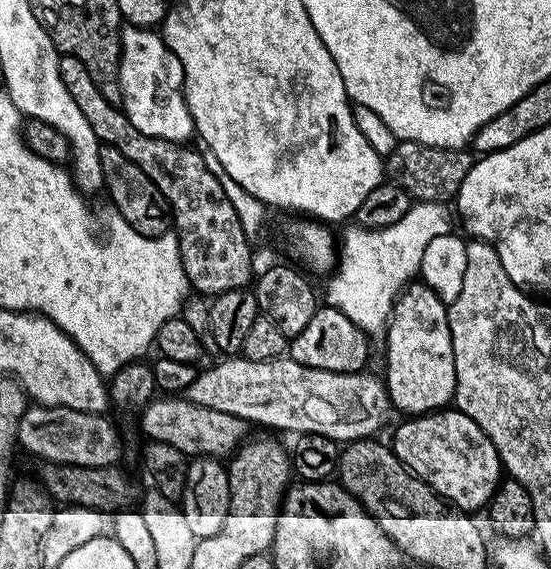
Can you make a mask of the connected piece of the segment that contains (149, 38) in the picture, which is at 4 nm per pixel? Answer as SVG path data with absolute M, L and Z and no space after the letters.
M123 25L122 51L118 65L118 80L122 100L120 109L136 132L146 137L156 137L179 144L186 144L195 137L192 112L186 103L186 95L170 79L166 71L168 51L157 29L144 26Z

